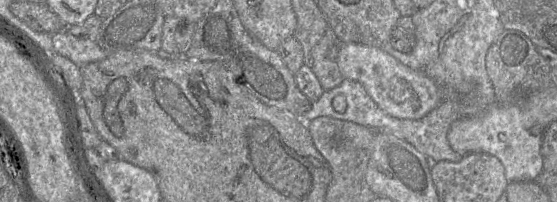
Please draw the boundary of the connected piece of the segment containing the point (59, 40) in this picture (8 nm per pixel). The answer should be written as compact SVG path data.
M67 29L53 33L54 51L75 63L78 67L105 59L108 55L96 41L79 39L68 33Z

